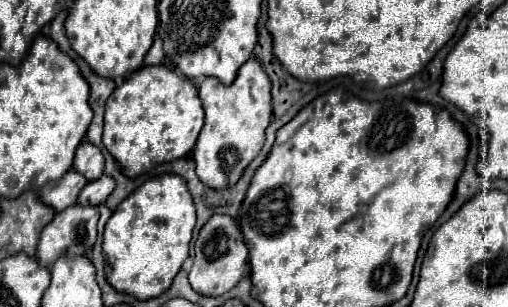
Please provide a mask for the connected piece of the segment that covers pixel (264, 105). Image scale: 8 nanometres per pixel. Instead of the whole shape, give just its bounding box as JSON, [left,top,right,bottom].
[193,59,271,189]

